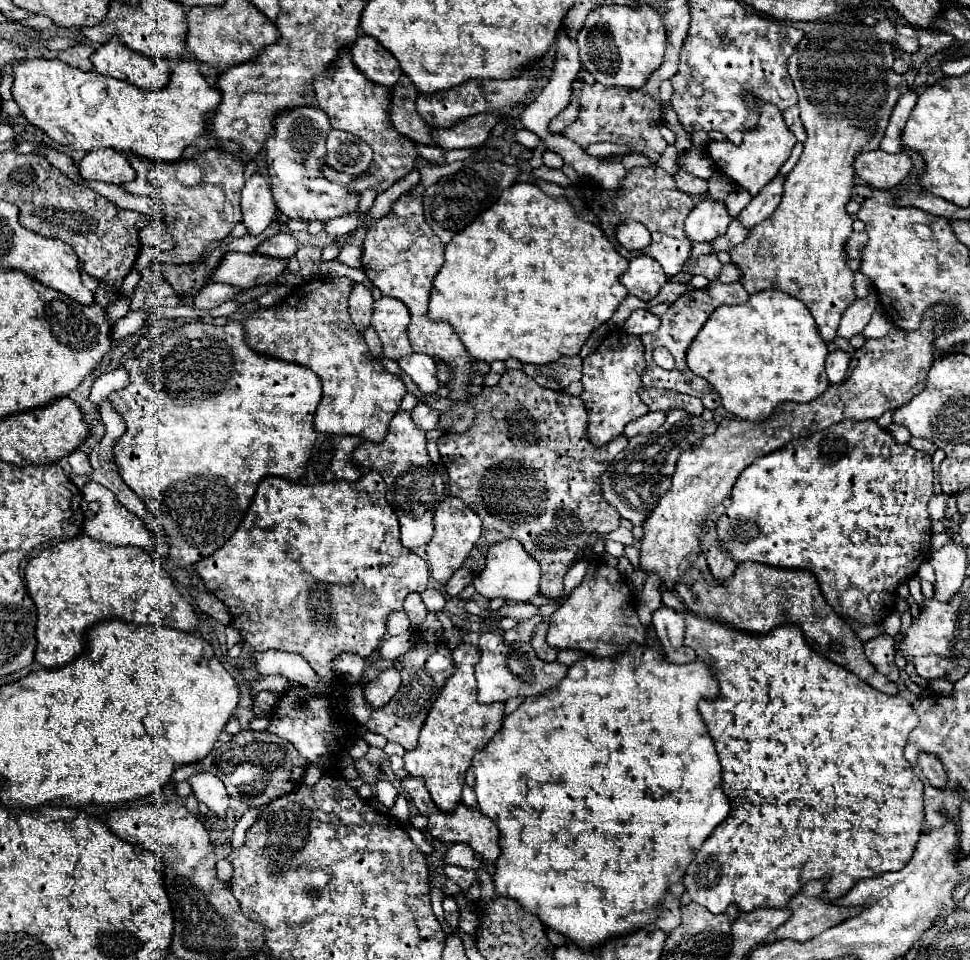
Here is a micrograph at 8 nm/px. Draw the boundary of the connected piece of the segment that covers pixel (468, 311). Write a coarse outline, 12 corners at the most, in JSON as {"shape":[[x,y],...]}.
{"shape":[[515,183],[445,245],[473,361],[575,357],[627,297],[589,211]]}

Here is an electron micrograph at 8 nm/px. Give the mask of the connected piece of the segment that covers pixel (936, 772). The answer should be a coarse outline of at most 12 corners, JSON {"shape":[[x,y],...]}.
{"shape":[[919,755],[919,767],[933,787],[943,789],[947,773],[939,759]]}

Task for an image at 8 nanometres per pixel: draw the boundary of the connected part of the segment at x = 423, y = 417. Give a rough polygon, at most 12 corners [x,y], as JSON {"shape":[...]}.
{"shape":[[417,403],[413,423],[423,431],[437,427],[439,411]]}

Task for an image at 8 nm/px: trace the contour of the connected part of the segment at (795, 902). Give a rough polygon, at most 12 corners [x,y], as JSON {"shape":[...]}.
{"shape":[[823,881],[805,885],[787,905],[777,939],[809,941],[859,913],[821,901]]}

